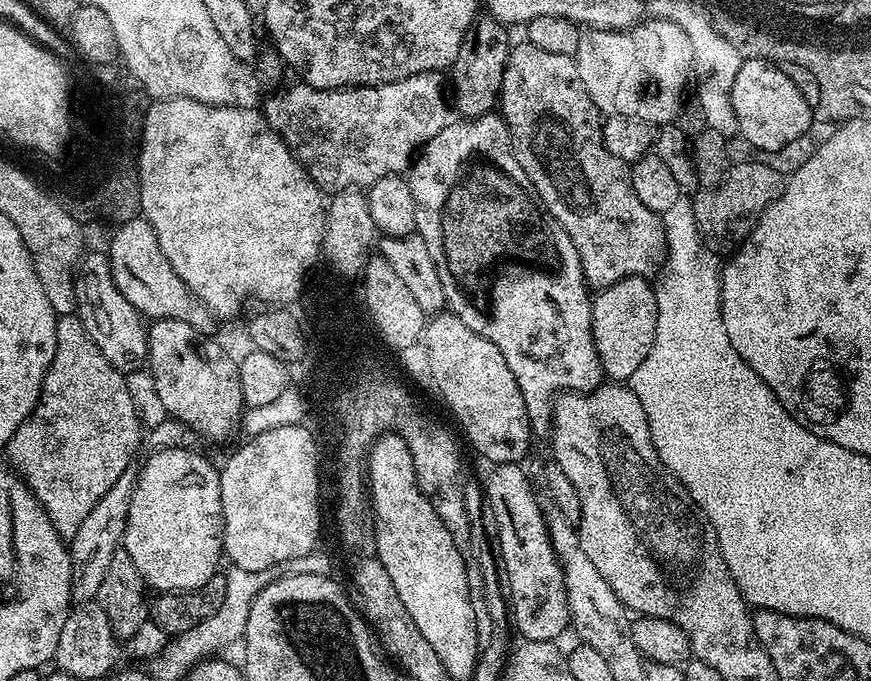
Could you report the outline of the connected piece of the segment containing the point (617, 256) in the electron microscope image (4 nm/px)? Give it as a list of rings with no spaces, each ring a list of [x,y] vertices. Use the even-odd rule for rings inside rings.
[[[521,42],[517,48],[515,45],[504,67],[498,112],[508,127],[518,166],[526,170],[526,178],[536,187],[547,215],[553,216],[562,230],[566,230],[570,242],[574,242],[589,285],[599,290],[627,276],[655,277],[661,271],[668,250],[661,213],[650,210],[650,206],[644,205],[642,198],[634,194],[629,161],[606,150],[602,114],[576,75],[575,59],[538,50],[538,46],[527,42]]]

